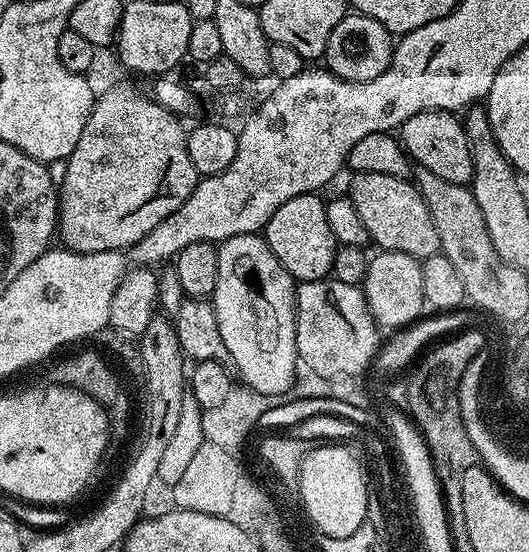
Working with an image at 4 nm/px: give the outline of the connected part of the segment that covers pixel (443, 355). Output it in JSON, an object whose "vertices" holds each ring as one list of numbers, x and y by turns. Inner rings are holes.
{"vertices":[[469,328,435,343,421,357,422,365,415,370,414,377,409,377,408,380,408,414,418,414,417,418,420,418,416,427,430,448,435,473,440,484,446,480,462,480,462,474,479,463,478,452,473,448,471,439,468,438,464,418,461,416,458,387,468,364,477,355,476,349,480,344,487,345,488,340,476,329]]}

